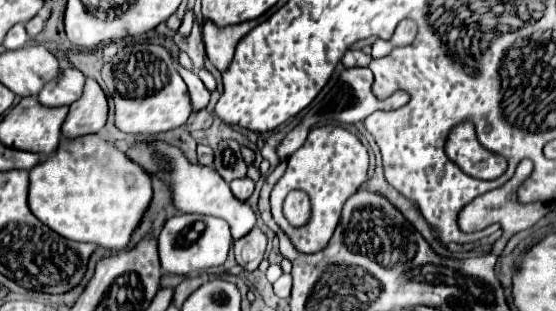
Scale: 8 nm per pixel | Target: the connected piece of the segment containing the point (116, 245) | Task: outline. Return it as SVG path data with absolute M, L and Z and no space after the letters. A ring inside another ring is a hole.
M97 133L83 135L79 139L61 139L57 151L45 157L39 167L33 167L29 171L29 209L41 223L71 241L89 241L113 251L121 251L127 247L131 233L149 207L151 197L153 189L147 171L143 171L139 163L127 159L127 153L123 153Z

